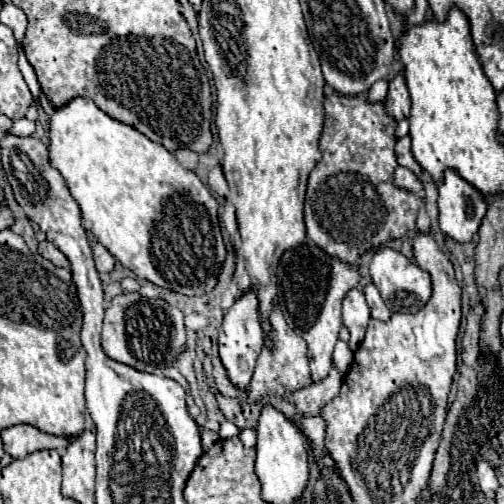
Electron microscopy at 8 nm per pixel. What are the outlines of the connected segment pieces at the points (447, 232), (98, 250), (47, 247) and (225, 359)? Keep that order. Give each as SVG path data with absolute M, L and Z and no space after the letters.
M446 170L438 190L438 224L442 234L460 244L474 240L488 208L484 196L454 170Z
M92 240L92 252L94 252L94 262L96 262L96 270L106 276L114 270L114 264L116 264L116 258L96 240Z
M40 242L40 244L38 244L38 252L40 252L46 260L50 260L54 266L60 266L60 268L66 268L66 266L68 266L68 258L66 258L54 244L50 244L50 242Z
M250 290L248 294L238 298L234 302L234 306L230 308L230 312L224 316L224 322L222 322L222 328L220 328L220 338L218 338L220 360L224 364L224 370L230 378L230 382L238 390L248 388L252 374L254 374L256 358L258 358L262 346L264 346L264 332L262 332L262 326L260 326L260 320L258 320L258 298L256 298L256 292Z

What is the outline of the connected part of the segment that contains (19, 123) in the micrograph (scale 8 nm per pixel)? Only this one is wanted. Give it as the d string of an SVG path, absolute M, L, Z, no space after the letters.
M20 118L20 120L14 120L14 126L12 126L10 134L26 138L26 136L32 136L32 134L34 134L34 130L36 130L34 122L30 122L30 120L26 120L26 118Z

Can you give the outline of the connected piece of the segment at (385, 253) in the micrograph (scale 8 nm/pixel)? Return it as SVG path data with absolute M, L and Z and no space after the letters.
M380 248L374 254L370 262L370 276L372 276L372 284L380 290L386 306L392 308L394 312L406 312L406 314L418 312L428 302L432 292L430 276L392 248Z

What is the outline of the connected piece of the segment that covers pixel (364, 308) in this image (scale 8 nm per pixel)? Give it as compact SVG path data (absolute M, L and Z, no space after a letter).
M354 288L346 294L342 302L342 322L350 330L350 348L356 350L370 322L370 308L366 304L366 298L362 296L362 290Z

